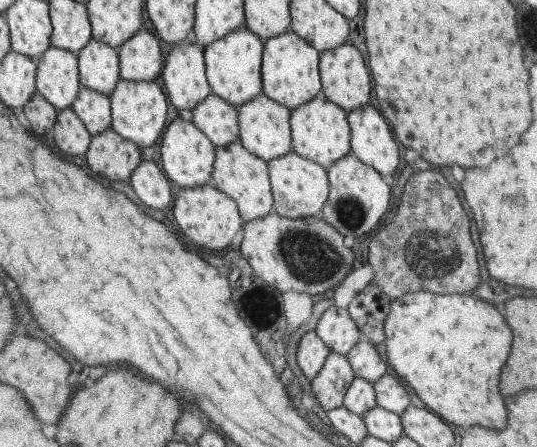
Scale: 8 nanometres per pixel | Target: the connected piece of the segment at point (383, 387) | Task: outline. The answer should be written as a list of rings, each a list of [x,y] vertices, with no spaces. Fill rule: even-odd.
[[[391,371],[386,372],[377,382],[374,382],[376,405],[401,415],[411,404],[405,386],[399,382],[399,376]]]

